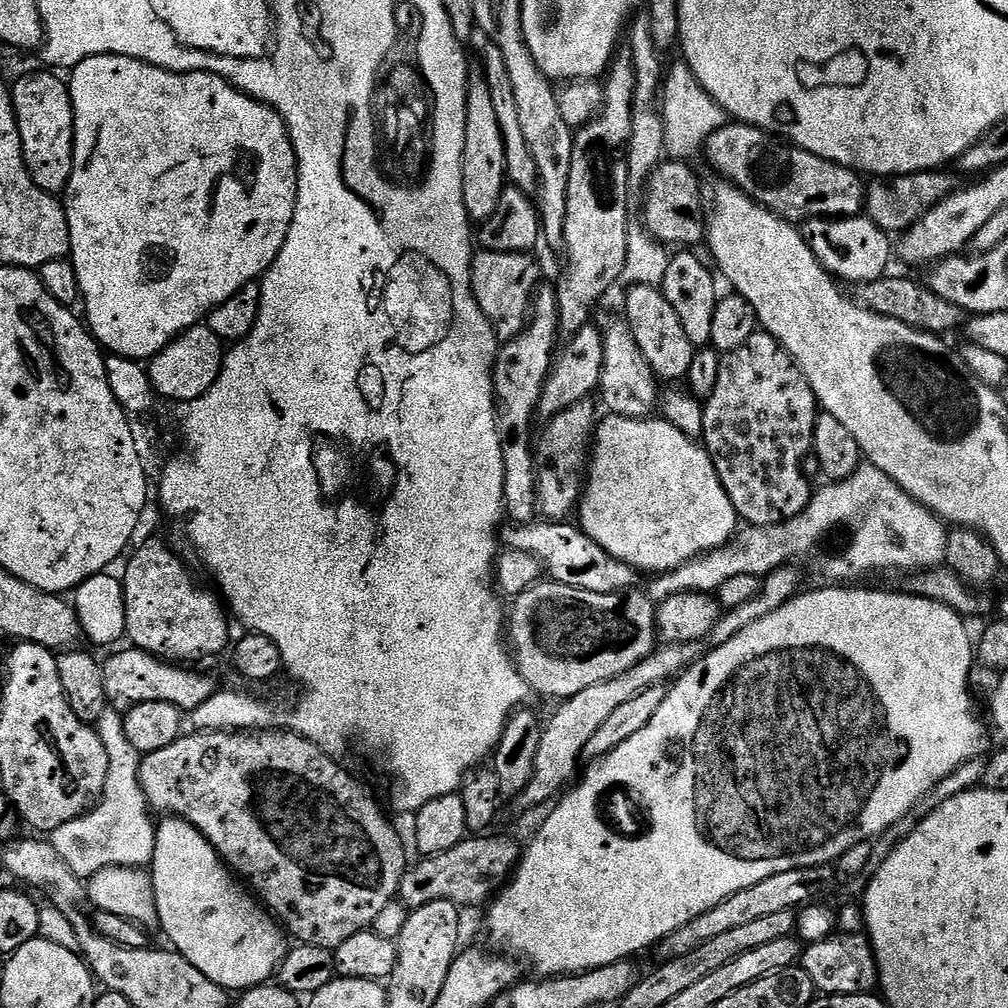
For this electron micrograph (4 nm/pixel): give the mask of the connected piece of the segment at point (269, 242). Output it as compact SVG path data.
M91 56L71 69L70 76L72 80L67 81L67 86L76 111L76 145L74 170L66 189L69 195L66 211L72 247L70 259L78 274L83 315L101 349L113 356L148 362L177 336L197 327L213 308L238 294L247 284L259 281L278 258L296 209L300 178L300 170L296 167L296 150L286 122L274 108L238 91L229 80L209 72L171 72L138 58Z

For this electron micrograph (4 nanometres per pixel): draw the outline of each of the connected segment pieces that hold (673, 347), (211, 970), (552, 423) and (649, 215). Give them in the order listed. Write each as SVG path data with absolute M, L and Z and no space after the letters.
M631 285L627 292L628 301L624 304L625 310L628 311L626 319L632 327L632 333L642 354L646 354L646 362L650 362L650 366L661 381L683 381L687 377L691 363L694 362L698 348L690 338L686 338L686 330L682 330L682 318L674 314L674 306L666 302L664 293L659 287Z
M179 817L164 818L161 821L156 824L156 845L150 865L156 913L160 919L159 931L168 935L167 943L175 951L182 953L194 966L198 966L198 970L202 970L202 974L206 974L206 978L210 978L210 982L218 986L229 990L243 990L269 983L277 975L280 964L290 949L285 929L265 909L263 903L233 875L214 850L212 843L191 822Z
M591 399L570 406L547 421L544 437L539 437L536 452L536 494L538 508L549 521L560 522L577 511L586 487L586 473L590 463L590 449L598 423L596 408Z
M669 159L661 163L647 182L642 221L650 235L665 246L696 246L706 236L706 200L700 193L700 180L693 165Z

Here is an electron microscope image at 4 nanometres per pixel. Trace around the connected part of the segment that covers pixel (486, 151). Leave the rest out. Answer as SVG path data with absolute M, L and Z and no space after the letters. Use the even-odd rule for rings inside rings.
M487 86L469 87L466 104L466 150L462 158L462 202L466 206L469 221L491 220L494 210L498 210L498 202L508 183L506 146L491 90Z

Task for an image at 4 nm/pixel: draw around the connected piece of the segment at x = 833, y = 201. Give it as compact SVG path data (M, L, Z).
M729 122L713 134L707 142L707 151L712 151L712 160L721 172L737 188L741 188L747 196L751 196L757 204L763 204L783 220L789 222L807 222L821 218L843 218L859 216L866 204L866 184L861 173L855 168L847 168L835 164L832 160L818 158L806 150L797 148L791 142L782 142L781 137L755 128L752 124Z

